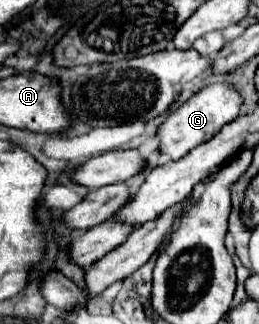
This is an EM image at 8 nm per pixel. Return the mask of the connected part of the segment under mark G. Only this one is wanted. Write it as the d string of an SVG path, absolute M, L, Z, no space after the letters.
M211 83L203 87L191 99L187 99L179 109L175 109L159 127L159 137L161 137L159 149L165 155L169 155L173 161L181 159L193 147L201 145L203 141L209 141L225 123L233 121L239 115L241 105L243 105L243 97L231 83Z

